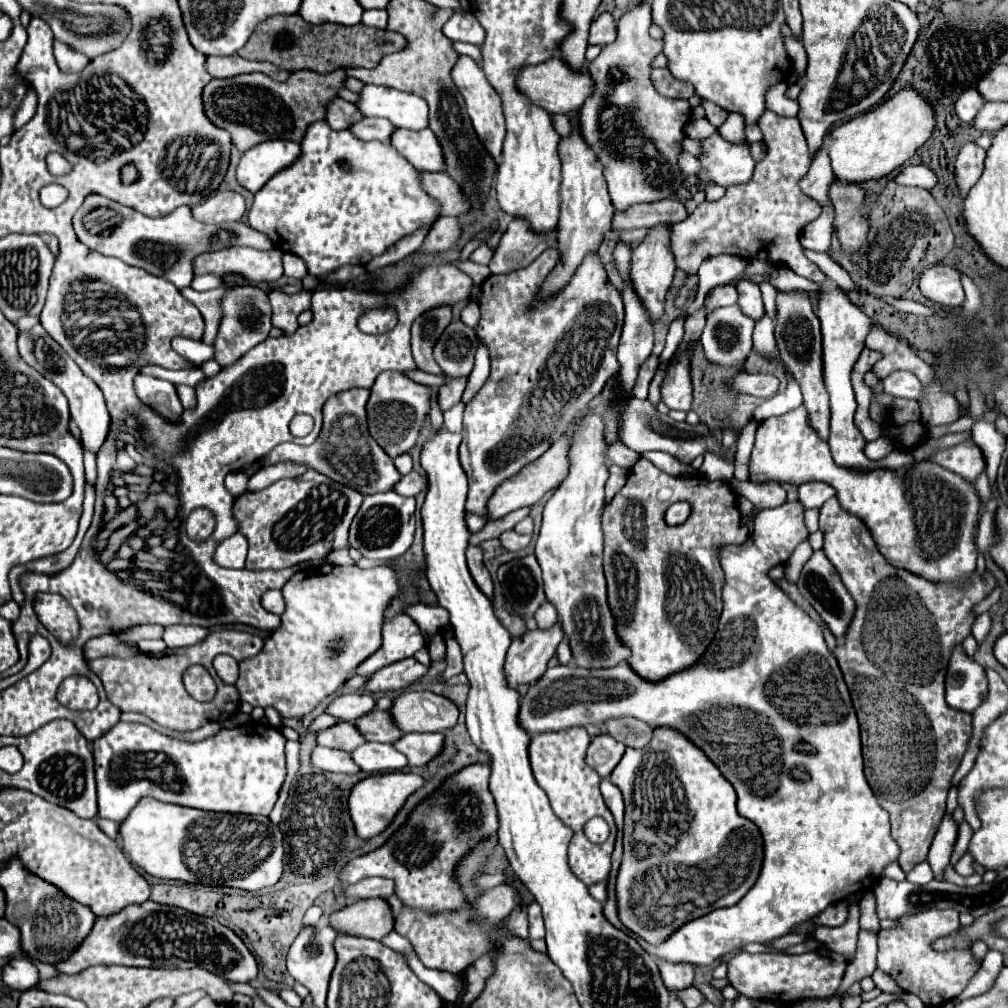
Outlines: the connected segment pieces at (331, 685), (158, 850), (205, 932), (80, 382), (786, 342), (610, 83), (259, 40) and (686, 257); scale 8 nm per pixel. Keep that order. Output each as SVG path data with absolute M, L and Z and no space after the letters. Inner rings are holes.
M313 566L299 570L283 588L285 612L281 626L265 638L261 652L239 664L235 688L241 702L273 706L283 718L303 718L321 700L335 694L355 668L381 646L387 600L399 594L393 568L361 570L357 566ZM305 670L305 672L291 672ZM307 670L313 674L307 674Z
M143 798L121 824L119 834L127 858L143 868L147 874L157 878L205 886L231 886L247 892L257 892L275 886L283 876L283 832L267 816L203 812L177 804L165 804L153 798Z
M141 902L111 914L109 918L95 918L89 938L77 946L65 962L55 968L63 974L77 974L95 964L147 966L147 968L205 968L233 982L249 982L257 976L257 960L247 950L243 940L213 918L195 916L181 908L163 906L157 902Z
M41 324L33 326L29 332L19 332L19 354L21 358L35 368L39 374L43 374L45 378L49 378L53 384L57 384L61 388L61 392L67 396L69 400L69 408L71 408L71 432L83 442L83 446L87 450L91 450L93 454L101 448L101 444L105 442L105 436L109 432L110 415L108 413L103 394L96 384L91 384L91 380L79 370L79 366L75 366L75 362L65 354L65 350L45 332L45 328Z
M779 294L777 296L777 322L775 338L779 346L781 360L787 372L799 382L803 392L803 406L809 412L809 424L819 434L823 442L829 438L829 394L821 380L821 332L819 318L813 314L809 298L805 294Z
M647 2L641 6L633 6L619 18L617 40L605 46L597 60L587 66L589 74L597 82L597 90L593 98L589 98L585 106L579 110L581 136L603 164L609 194L617 212L623 212L629 206L641 202L657 202L663 198L671 198L675 196L675 190L679 190L683 184L683 172L677 164L677 158L683 152L681 142L685 138L685 126L691 120L691 106L687 100L665 98L655 90L651 82L651 64L655 56L663 52L663 40L653 40L647 32L649 26L651 6Z
M299 14L291 16L271 16L269 20L261 22L245 48L239 50L239 56L247 60L261 60L271 62L283 70L315 70L321 74L333 72L337 68L373 68L381 62L385 54L403 50L407 46L405 38L397 32L371 28L365 24L355 26L341 26L341 24L319 24L313 26L305 22ZM377 38L387 38L387 46L379 46ZM317 66L329 66L329 68L317 68Z
M767 110L759 120L759 128L767 148L765 158L755 164L753 178L747 184L729 186L723 198L715 202L701 202L689 218L669 226L675 264L687 274L697 274L705 258L731 254L745 260L765 260L771 264L783 262L795 274L813 282L823 282L825 274L817 264L805 258L805 248L799 242L803 226L815 220L821 212L819 204L815 204L815 200L799 188L799 180L811 166L801 124L797 118L783 118Z

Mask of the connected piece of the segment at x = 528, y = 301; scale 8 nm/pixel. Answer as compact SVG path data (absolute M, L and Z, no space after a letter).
M545 250L527 268L487 278L481 284L481 320L477 324L477 336L489 350L491 374L479 394L465 406L463 440L459 446L461 466L469 480L465 510L471 514L487 514L487 500L493 496L493 490L549 450L549 446L581 412L587 410L589 402L601 394L607 380L619 370L617 346L621 338L623 310L619 306L617 288L611 286L601 260L593 252L583 258L573 280L569 280L565 288L539 302L539 290L557 260L557 250Z

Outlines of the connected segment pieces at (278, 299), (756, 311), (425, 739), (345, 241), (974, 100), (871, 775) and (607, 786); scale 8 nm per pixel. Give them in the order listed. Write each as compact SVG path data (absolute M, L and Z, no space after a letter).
M279 290L269 292L269 302L271 302L271 314L273 314L273 326L283 330L285 336L293 334L299 324L297 324L297 316L303 310L309 310L311 306L311 292L301 290L293 296L287 296Z
M743 280L737 284L737 292L739 292L739 308L749 316L753 318L755 322L765 314L765 306L763 306L763 300L761 300L761 290L757 284L749 282L749 280Z
M441 732L405 734L393 746L409 758L409 766L425 766L437 754L441 754L441 750L445 746L445 734L441 734Z
M325 120L309 126L301 142L301 158L273 176L263 190L255 194L249 210L249 224L265 232L281 250L301 256L311 276L327 274L343 264L367 264L371 258L383 254L401 238L413 234L421 226L431 226L439 214L439 202L425 194L421 186L421 170L405 160L391 144L377 140L359 140L349 130L333 130Z
M969 88L955 102L955 112L957 112L961 122L973 122L973 118L977 116L977 112L981 110L983 104L985 104L985 98L981 98L979 90L977 88Z
M833 496L821 506L819 530L825 534L825 556L841 574L843 584L857 602L855 618L845 640L835 648L837 662L849 686L853 706L857 708L863 740L865 776L877 802L891 814L891 836L899 844L899 866L911 872L927 858L933 836L945 816L945 800L951 788L951 778L969 744L971 714L945 706L945 674L951 652L961 644L973 628L973 606L979 604L995 586L997 578L985 570L983 576L973 572L969 584L959 588L955 584L929 582L903 568L893 568L877 550L867 526L853 514L841 508Z
M609 780L601 782L601 792L605 798L605 804L611 808L611 814L615 818L615 822L621 826L623 824L623 798L621 798L621 790L617 790L617 786L613 786Z

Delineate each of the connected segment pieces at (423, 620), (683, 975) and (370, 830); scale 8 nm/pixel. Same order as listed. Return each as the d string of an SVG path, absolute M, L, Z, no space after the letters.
M415 604L405 610L421 628L421 634L425 638L425 646L429 646L429 640L433 634L437 634L445 624L449 624L447 612L441 606L423 606Z
M657 958L661 978L669 990L683 990L693 984L693 966L689 964L673 964L665 962L663 958Z
M387 772L387 774L373 774L359 784L353 786L349 796L349 814L355 824L359 838L373 838L381 834L403 808L407 798L425 786L425 780L413 772Z

